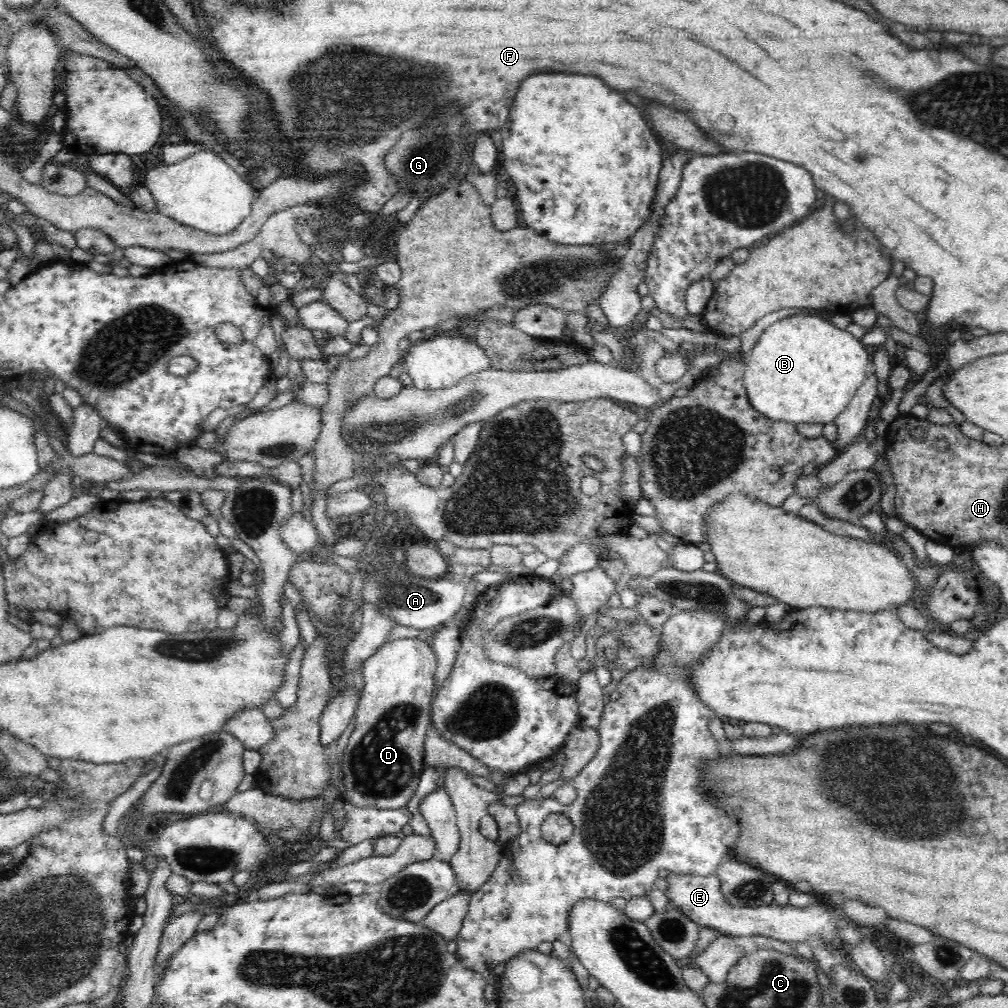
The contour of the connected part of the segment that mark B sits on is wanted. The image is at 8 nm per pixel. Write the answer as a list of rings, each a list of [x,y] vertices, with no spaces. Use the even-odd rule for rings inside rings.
[[[792,315],[777,320],[763,332],[754,348],[744,357],[744,387],[754,410],[772,421],[791,422],[795,425],[830,424],[851,404],[856,391],[864,385],[872,368],[872,360],[868,359],[868,352],[861,340],[820,316]]]

